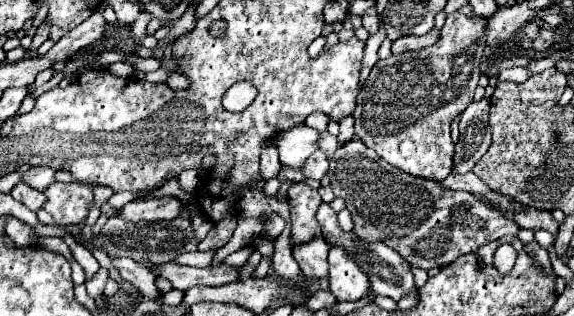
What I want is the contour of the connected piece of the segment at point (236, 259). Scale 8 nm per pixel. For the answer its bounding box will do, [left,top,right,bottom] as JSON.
[223,246,253,267]

